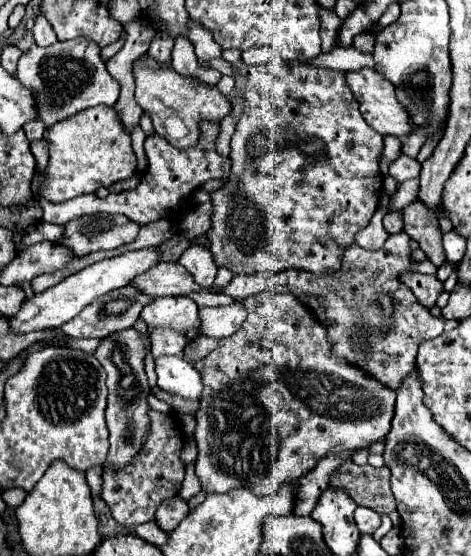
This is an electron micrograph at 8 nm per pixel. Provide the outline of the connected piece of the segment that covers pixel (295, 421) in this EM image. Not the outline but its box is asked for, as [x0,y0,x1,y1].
[183,293,395,495]

